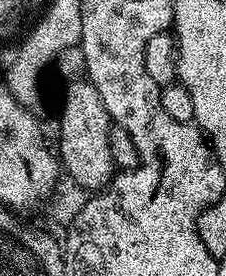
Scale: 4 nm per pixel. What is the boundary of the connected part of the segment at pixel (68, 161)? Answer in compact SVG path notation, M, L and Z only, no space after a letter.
M86 78L72 80L66 87L63 92L63 109L59 112L59 148L57 144L59 162L62 171L66 175L67 172L71 175L71 180L77 187L98 190L103 188L117 171L113 158L109 154L109 130L113 126L113 121L101 102L101 94L97 94L90 80Z

